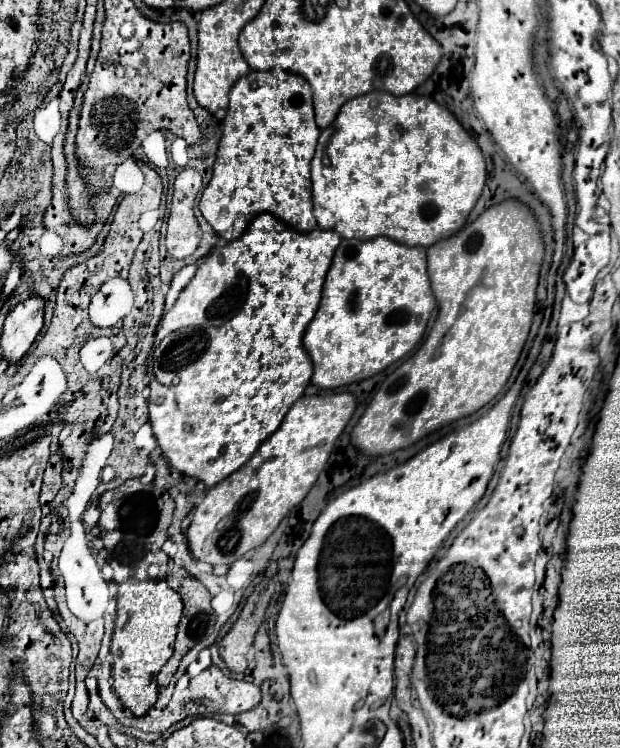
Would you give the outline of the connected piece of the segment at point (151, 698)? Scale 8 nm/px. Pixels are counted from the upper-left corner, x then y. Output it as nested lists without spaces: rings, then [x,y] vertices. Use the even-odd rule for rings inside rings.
[[[100,537],[104,541],[104,549],[108,551],[108,563],[114,569],[114,583],[118,585],[118,619],[112,635],[112,677],[114,691],[120,697],[122,705],[130,709],[136,717],[144,715],[150,707],[154,707],[158,699],[156,675],[166,665],[166,661],[174,653],[174,639],[178,633],[178,621],[182,617],[182,599],[168,587],[166,563],[168,555],[162,551],[162,543],[168,537]]]

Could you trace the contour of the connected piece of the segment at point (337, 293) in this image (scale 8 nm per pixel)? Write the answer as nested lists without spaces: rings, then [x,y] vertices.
[[[376,237],[362,243],[342,239],[324,281],[320,307],[302,339],[314,367],[312,383],[320,389],[338,389],[384,371],[418,345],[434,307],[436,301],[430,289],[424,247],[408,247],[388,237]]]

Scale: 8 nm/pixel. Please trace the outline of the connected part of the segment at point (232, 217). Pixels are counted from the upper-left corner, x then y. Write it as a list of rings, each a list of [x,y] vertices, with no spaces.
[[[250,71],[246,77],[238,79],[230,91],[230,107],[224,117],[214,175],[200,199],[200,211],[212,225],[212,229],[226,241],[234,241],[252,223],[252,217],[258,217],[260,213],[272,213],[274,217],[302,233],[316,229],[310,193],[310,163],[318,135],[320,129],[314,121],[312,87],[304,77],[294,73],[276,75],[276,71]]]

